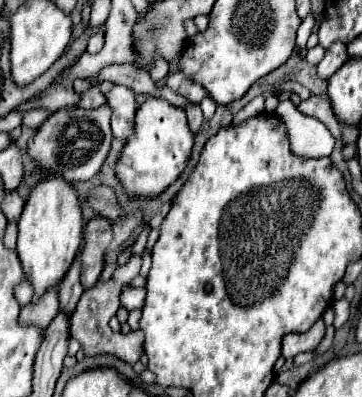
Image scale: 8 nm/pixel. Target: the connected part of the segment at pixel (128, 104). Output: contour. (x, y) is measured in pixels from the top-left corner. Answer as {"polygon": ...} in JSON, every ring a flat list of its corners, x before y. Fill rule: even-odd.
{"polygon":[[113,85,113,89,107,93,107,105,113,109,113,115,111,115,113,135,121,141,127,141,131,137,135,111,137,111,135,93,129,87]]}

